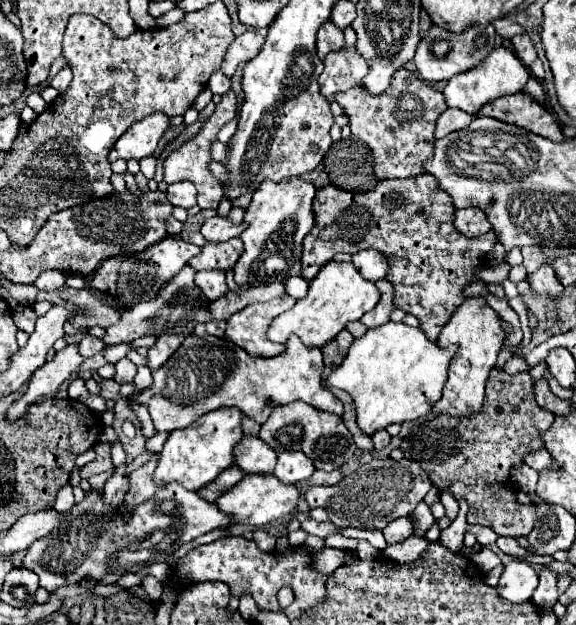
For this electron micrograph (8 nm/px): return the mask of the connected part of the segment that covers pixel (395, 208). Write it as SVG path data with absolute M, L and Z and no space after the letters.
M429 173L379 181L377 187L367 193L351 193L327 185L317 191L313 211L315 225L303 241L301 277L311 281L335 253L353 255L369 247L379 249L391 259L387 281L395 285L395 305L415 315L421 321L421 331L425 331L431 341L437 341L451 311L463 303L461 289L475 281L473 269L481 265L483 255L493 249L497 239L495 233L481 237L459 235L453 227L455 205Z

